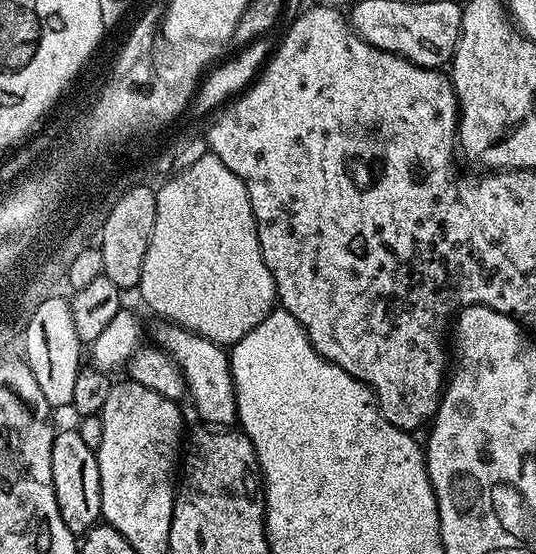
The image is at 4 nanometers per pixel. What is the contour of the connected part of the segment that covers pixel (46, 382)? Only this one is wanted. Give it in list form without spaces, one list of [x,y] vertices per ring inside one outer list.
[[[62,294],[42,302],[29,321],[21,343],[27,346],[25,362],[33,377],[37,377],[37,385],[41,393],[45,393],[45,401],[49,401],[53,409],[70,408],[73,401],[73,385],[77,382],[77,373],[81,369],[81,344],[77,337],[77,329],[73,325],[70,302]]]

